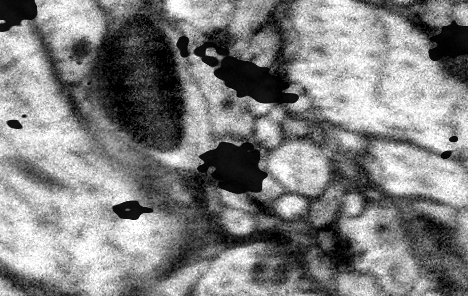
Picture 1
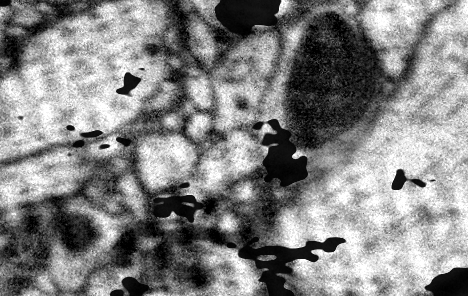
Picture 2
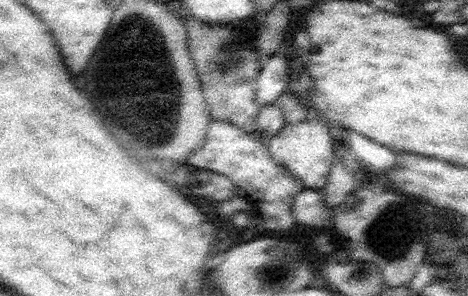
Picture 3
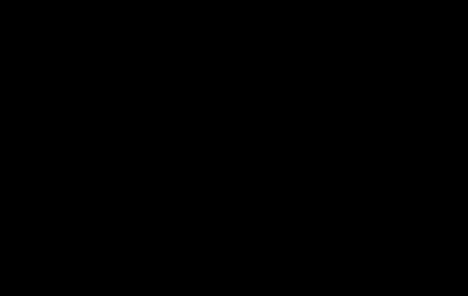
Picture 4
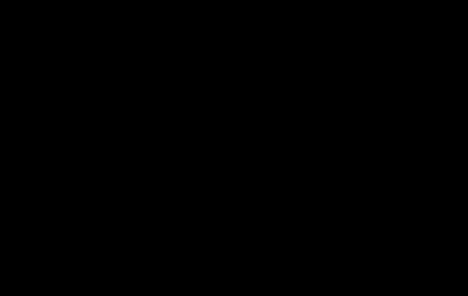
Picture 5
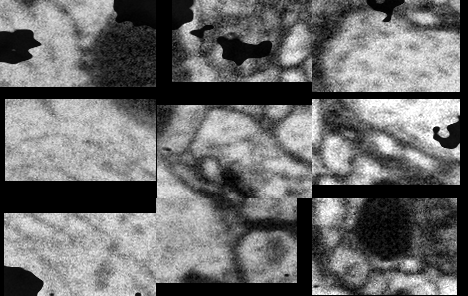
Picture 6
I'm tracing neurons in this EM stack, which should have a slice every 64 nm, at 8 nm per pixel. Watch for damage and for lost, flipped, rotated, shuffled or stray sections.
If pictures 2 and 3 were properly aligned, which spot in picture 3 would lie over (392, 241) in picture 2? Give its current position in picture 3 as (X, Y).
(75, 241)

